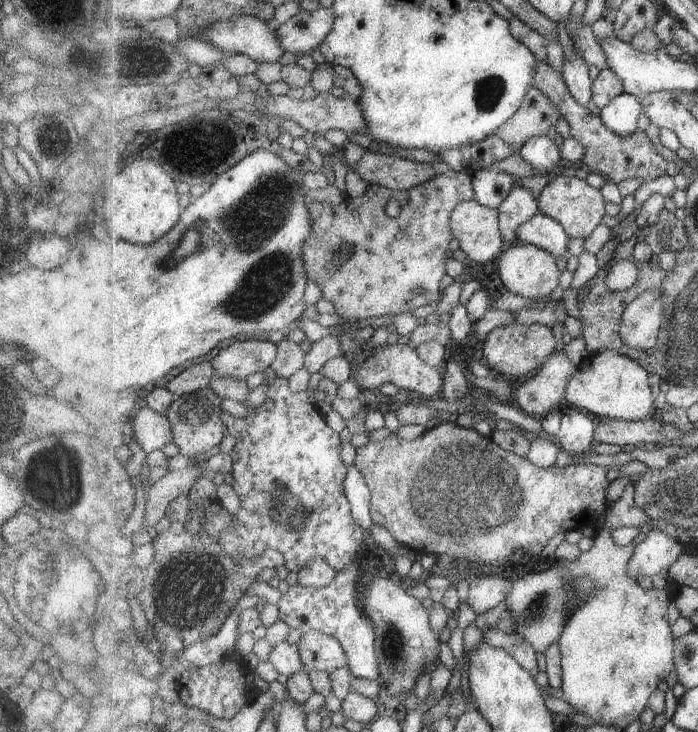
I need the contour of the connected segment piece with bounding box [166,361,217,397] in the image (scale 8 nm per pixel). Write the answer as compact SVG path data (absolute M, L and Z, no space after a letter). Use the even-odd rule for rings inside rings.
M203 361L180 372L166 384L166 387L177 397L181 397L198 390L209 389L216 374L213 362Z

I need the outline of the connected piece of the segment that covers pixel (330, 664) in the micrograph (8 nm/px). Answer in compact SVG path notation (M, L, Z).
M311 629L298 643L305 669L332 673L349 666L344 645L334 636Z

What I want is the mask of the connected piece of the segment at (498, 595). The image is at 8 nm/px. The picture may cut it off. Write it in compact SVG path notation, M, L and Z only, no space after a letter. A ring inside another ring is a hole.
M485 576L472 578L469 581L468 604L477 615L480 615L505 601L510 593L509 578Z

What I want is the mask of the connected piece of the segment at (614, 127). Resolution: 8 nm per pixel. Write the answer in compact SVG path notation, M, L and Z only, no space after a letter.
M623 93L613 98L600 112L605 126L619 136L631 136L638 131L639 116L644 113L643 103L638 96Z

